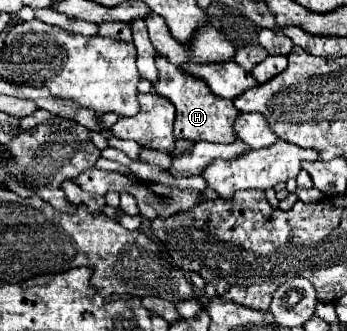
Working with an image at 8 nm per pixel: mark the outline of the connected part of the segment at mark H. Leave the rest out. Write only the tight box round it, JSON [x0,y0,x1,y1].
[154,53,238,143]

